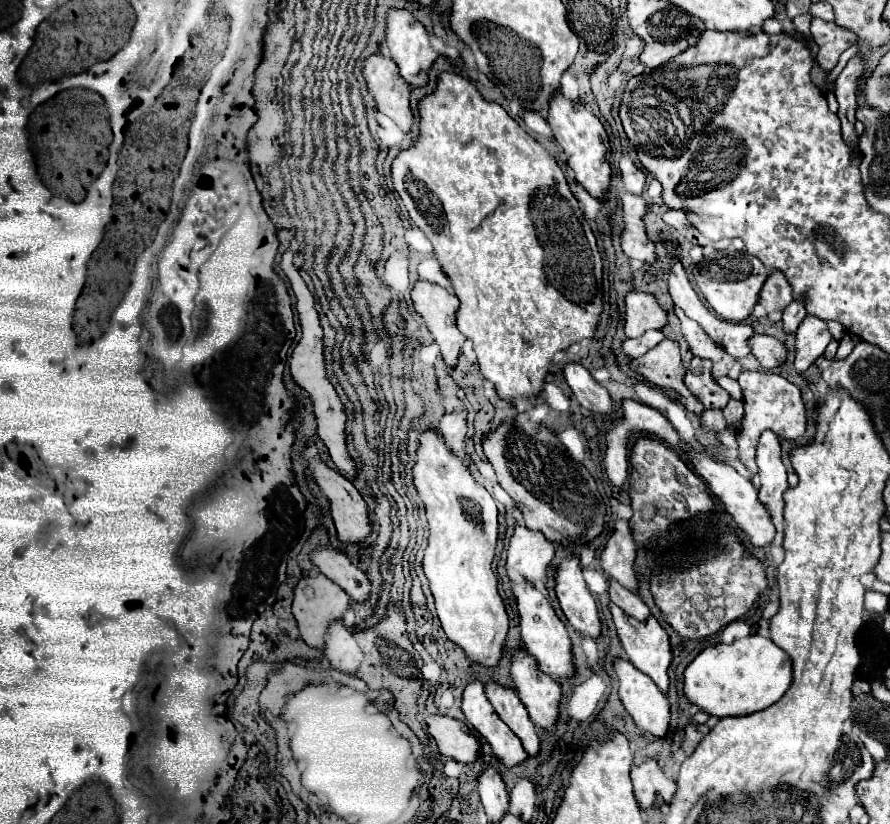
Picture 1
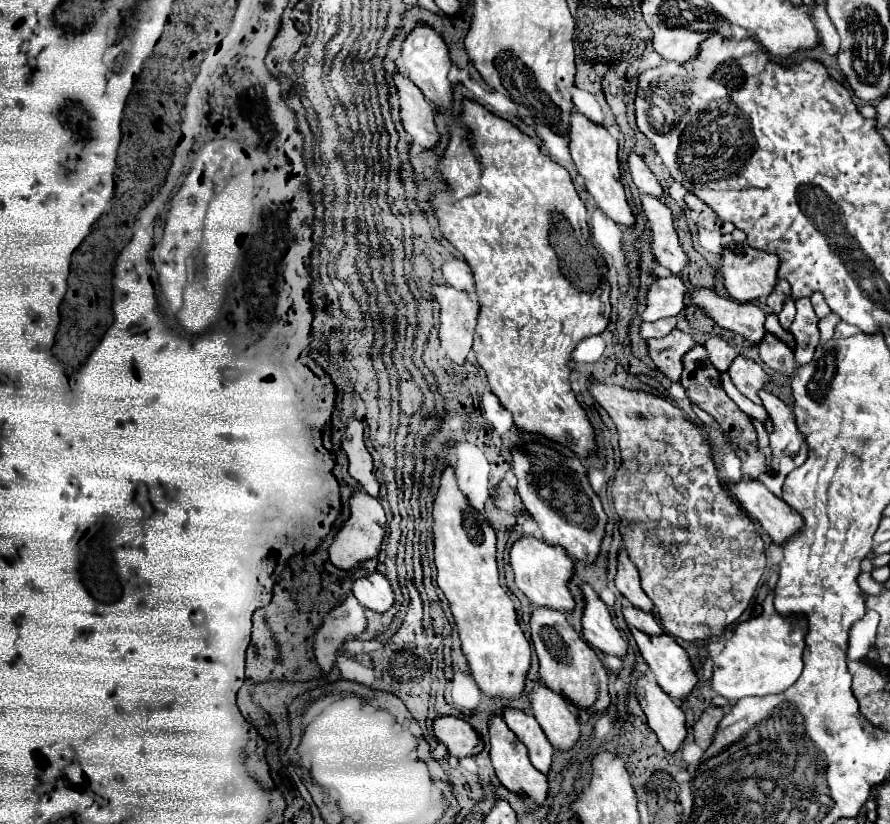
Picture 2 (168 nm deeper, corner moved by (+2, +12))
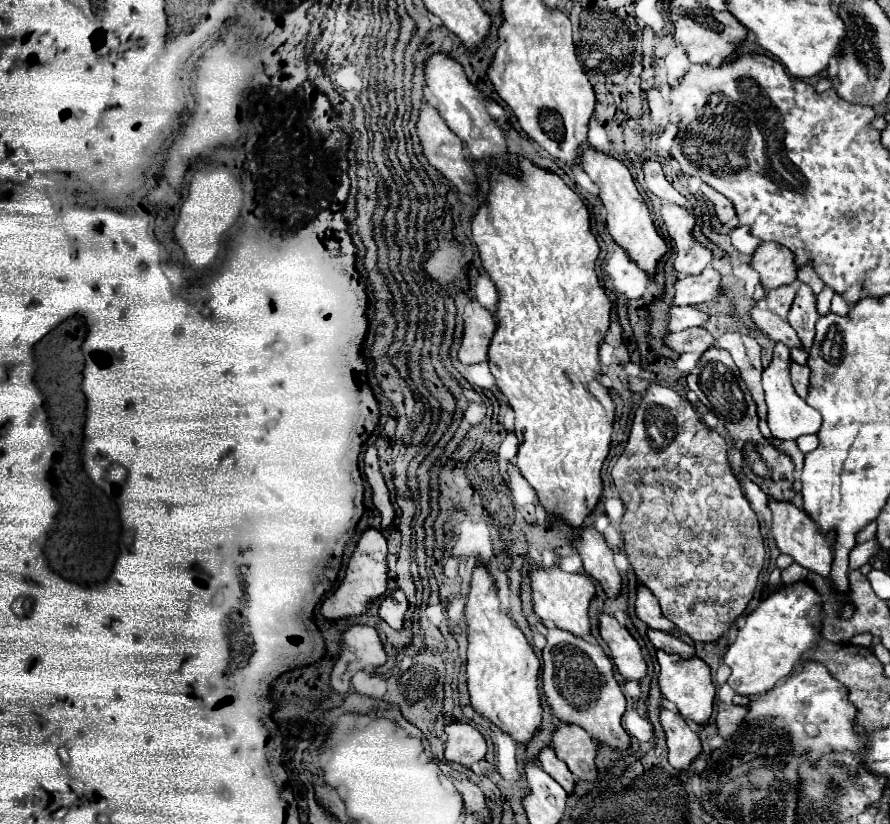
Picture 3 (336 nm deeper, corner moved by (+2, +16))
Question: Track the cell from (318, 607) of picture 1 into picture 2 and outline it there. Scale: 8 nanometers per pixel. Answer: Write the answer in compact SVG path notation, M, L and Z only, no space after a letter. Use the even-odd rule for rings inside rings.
M350 594L340 606L336 606L326 618L324 626L314 636L314 654L324 674L336 664L336 656L346 640L358 638L366 630L366 616L362 604Z

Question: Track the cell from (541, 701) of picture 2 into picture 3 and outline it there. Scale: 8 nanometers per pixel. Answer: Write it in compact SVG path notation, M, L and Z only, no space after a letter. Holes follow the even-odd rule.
M554 720L556 730L552 734L552 748L560 760L566 762L568 770L582 778L582 780L594 780L596 778L596 742L592 742L592 736L576 724Z

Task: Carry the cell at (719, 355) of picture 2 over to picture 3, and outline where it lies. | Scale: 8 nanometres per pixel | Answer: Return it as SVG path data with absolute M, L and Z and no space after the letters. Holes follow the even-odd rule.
M732 332L732 334L720 336L720 348L728 350L728 354L732 356L732 360L740 372L740 378L744 380L744 384L748 384L748 390L752 392L752 398L758 404L758 416L766 418L766 402L764 402L762 384L760 384L762 366L760 366L758 342L746 334Z

